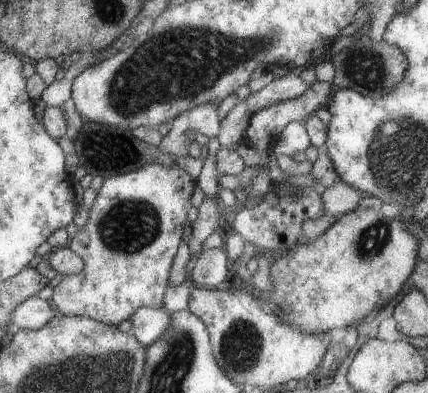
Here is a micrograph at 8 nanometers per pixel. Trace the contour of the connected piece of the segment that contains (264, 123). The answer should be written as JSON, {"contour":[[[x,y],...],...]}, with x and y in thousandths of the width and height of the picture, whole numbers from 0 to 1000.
{"contour":[[[736,204],[736,209],[727,211],[713,226],[713,234],[703,244],[689,247],[687,252],[671,252],[661,260],[638,262],[600,280],[600,285],[593,285],[584,295],[582,310],[570,331],[565,361],[577,366],[603,397],[612,387],[626,392],[629,382],[638,382],[643,374],[647,354],[673,310],[694,308],[708,316],[722,293],[734,290],[748,272],[757,272],[759,260],[773,244],[771,239],[771,211]]]}

